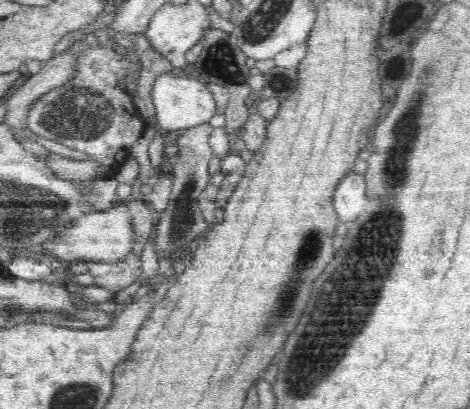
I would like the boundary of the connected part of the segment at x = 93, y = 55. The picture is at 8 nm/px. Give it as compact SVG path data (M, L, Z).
M109 46L92 47L83 52L79 60L77 73L72 80L51 90L36 103L29 112L27 133L32 137L40 136L52 142L60 142L64 146L84 152L89 158L102 160L105 164L112 164L112 170L104 171L104 175L116 174L117 167L130 156L132 144L148 129L148 120L138 112L132 102L132 95L122 90L118 85L120 80L128 80L130 75L139 72L141 65L130 62L128 58L116 53Z

